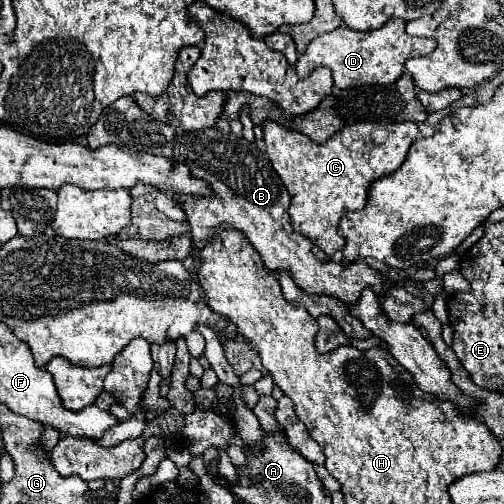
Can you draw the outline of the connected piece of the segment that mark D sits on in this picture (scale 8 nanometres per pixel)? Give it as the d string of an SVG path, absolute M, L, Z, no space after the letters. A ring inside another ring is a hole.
M390 19L380 29L374 31L354 31L346 25L318 35L308 49L296 61L298 77L308 77L316 67L324 65L332 69L334 85L338 89L358 87L358 85L390 85L404 73L404 63L410 57L422 57L436 49L434 39L426 37L410 37L404 31L402 19Z

